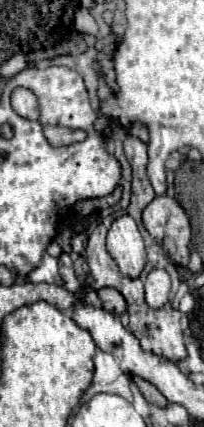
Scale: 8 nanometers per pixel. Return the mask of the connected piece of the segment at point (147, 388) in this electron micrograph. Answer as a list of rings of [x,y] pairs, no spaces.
[[[133,375],[133,381],[135,381],[135,385],[139,387],[139,391],[143,393],[143,397],[145,397],[151,405],[157,405],[157,407],[169,407],[169,405],[171,405],[171,403],[161,395],[161,391],[159,391],[153,383],[149,383],[149,381],[145,381],[145,379],[137,377],[137,375]]]

